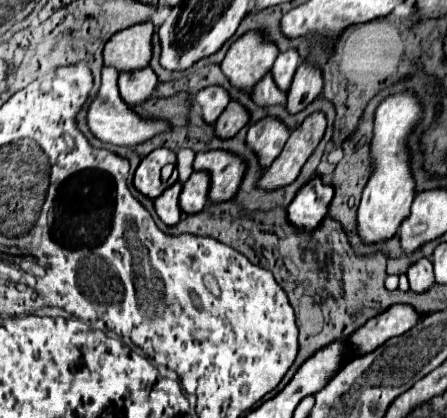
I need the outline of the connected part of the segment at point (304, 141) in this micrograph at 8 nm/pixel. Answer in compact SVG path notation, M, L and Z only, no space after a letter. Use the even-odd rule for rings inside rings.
M316 112L310 118L306 118L304 124L290 134L282 154L276 158L276 162L272 162L268 172L262 174L256 188L274 192L278 188L292 184L298 178L298 174L300 174L302 166L306 164L306 160L310 158L310 154L316 150L318 142L322 140L324 130L326 130L324 114Z

